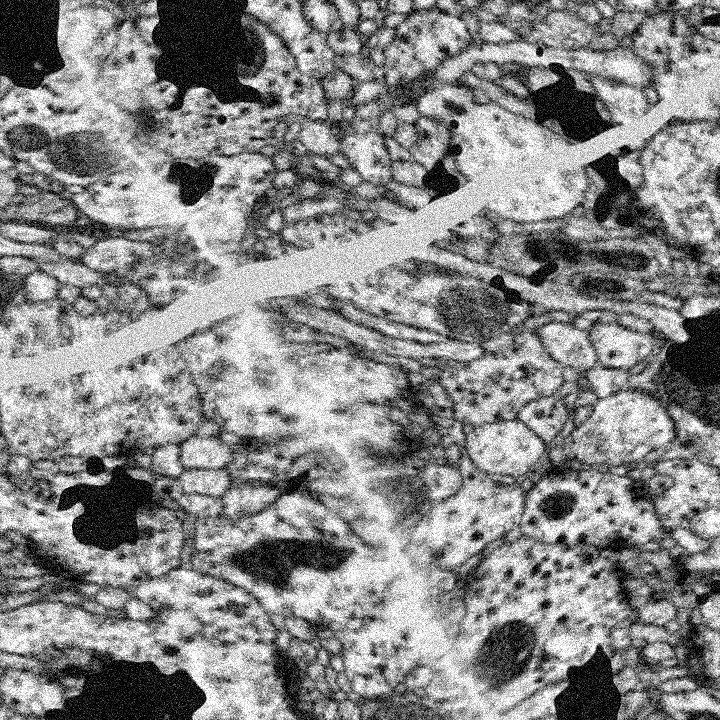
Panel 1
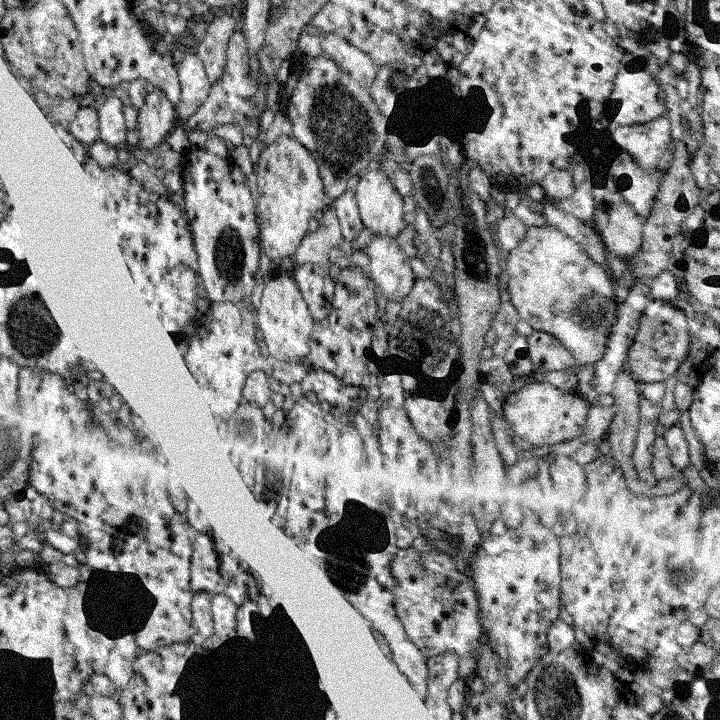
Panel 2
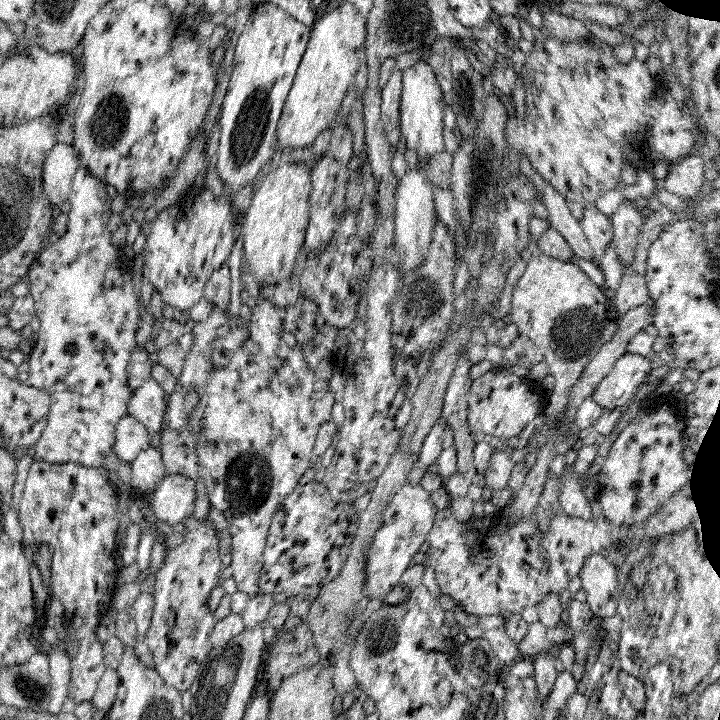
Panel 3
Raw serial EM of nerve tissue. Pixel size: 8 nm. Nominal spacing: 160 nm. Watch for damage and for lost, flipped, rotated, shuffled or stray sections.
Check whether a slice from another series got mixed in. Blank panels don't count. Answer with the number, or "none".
none

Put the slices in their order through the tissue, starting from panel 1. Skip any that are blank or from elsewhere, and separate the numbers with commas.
1, 2, 3

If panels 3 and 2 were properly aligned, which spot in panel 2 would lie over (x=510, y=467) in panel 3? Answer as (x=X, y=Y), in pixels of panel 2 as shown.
(x=593, y=481)

